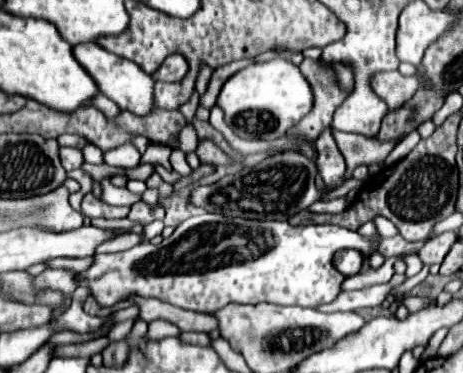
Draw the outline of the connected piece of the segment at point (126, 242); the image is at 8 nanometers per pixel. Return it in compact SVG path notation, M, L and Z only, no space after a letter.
M151 226L143 228L141 234L135 234L135 232L127 232L127 234L121 234L121 236L115 236L103 244L99 244L95 250L97 252L121 252L121 250L127 250L127 248L133 248L135 244L141 244L143 240L151 238L149 234L159 234L157 230L151 230Z

